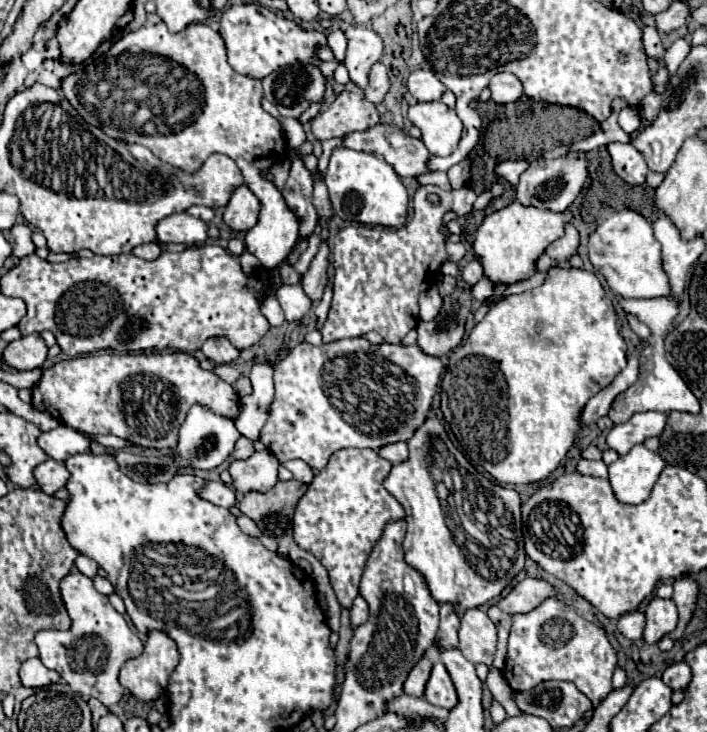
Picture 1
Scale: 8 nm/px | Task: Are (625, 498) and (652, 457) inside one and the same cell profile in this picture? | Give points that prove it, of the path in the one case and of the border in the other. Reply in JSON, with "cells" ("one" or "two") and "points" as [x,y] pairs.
{"cells":"one","points":[[634,467]]}

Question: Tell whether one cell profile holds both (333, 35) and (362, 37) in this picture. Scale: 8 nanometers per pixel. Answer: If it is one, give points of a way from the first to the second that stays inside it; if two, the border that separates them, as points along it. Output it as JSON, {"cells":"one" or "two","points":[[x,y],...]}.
{"cells":"two","points":[[343,62],[345,60],[348,45],[347,36],[345,35],[344,28]]}

